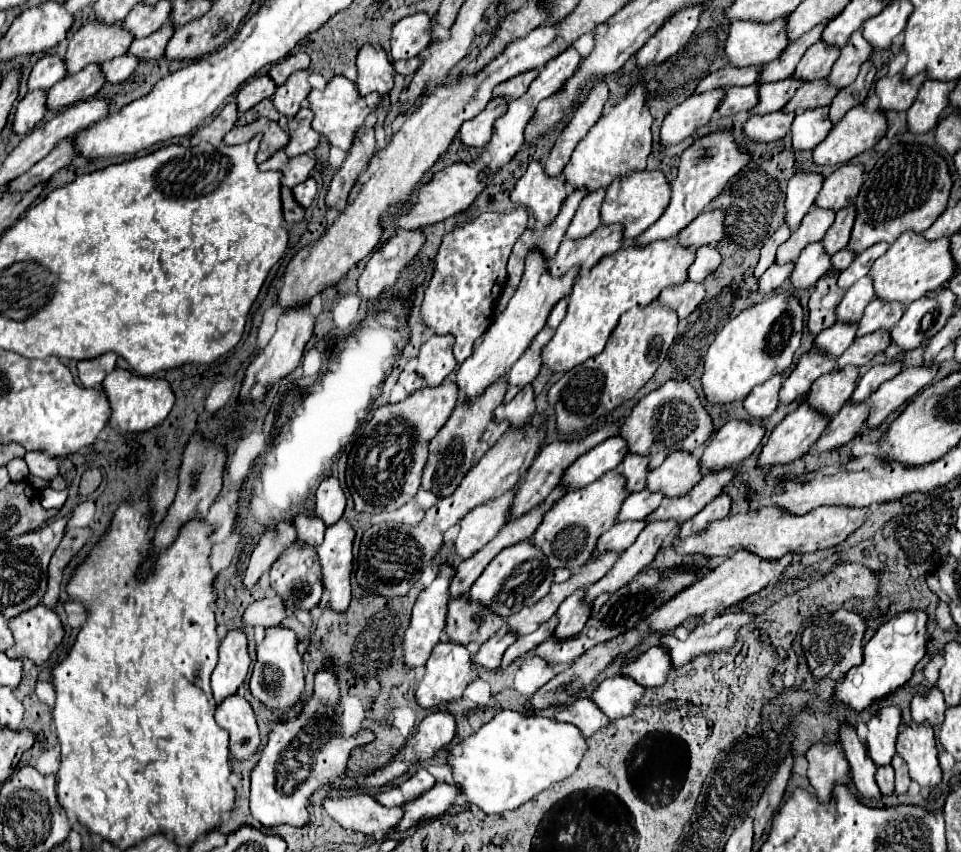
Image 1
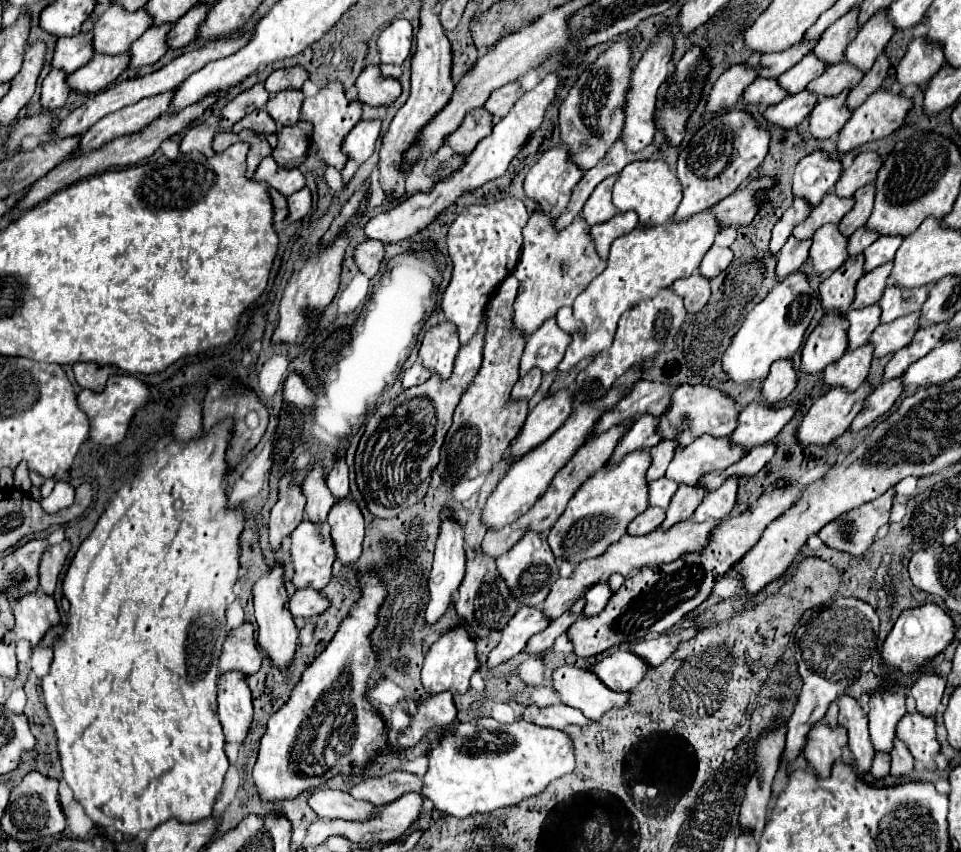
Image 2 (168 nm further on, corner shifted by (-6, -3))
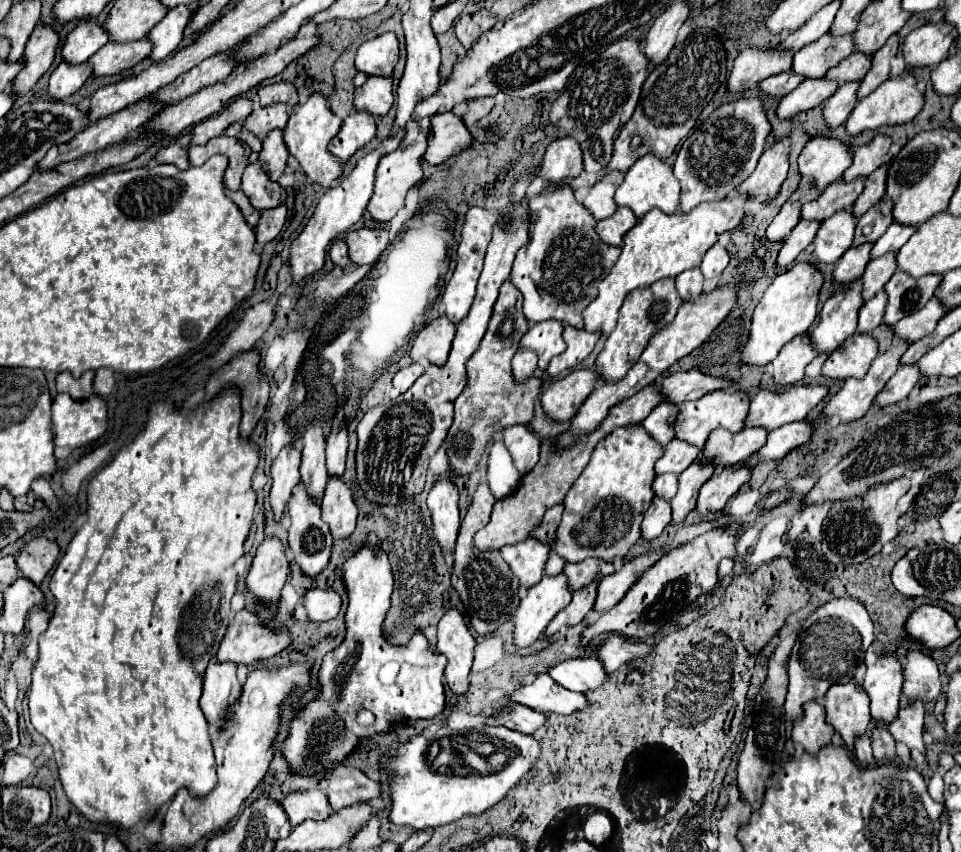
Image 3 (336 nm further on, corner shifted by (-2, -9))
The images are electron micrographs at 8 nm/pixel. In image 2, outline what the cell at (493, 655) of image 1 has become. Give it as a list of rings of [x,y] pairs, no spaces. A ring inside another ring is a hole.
[[[520,607],[516,611],[516,615],[508,621],[508,625],[502,631],[502,641],[498,643],[498,647],[494,651],[490,651],[488,655],[488,665],[496,667],[504,661],[508,661],[510,657],[514,657],[516,653],[520,653],[528,639],[540,631],[544,631],[548,627],[550,619],[542,613],[540,607]]]

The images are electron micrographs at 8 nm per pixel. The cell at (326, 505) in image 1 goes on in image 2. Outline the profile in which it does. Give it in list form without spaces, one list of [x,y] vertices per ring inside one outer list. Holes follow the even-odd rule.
[[[344,457],[336,459],[334,467],[330,469],[330,473],[326,477],[326,483],[328,483],[328,487],[336,499],[348,497],[348,493],[350,493],[348,491],[348,465],[346,465]]]

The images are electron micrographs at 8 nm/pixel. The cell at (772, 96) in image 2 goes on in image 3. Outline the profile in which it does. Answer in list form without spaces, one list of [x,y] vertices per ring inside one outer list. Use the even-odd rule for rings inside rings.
[[[786,71],[786,73],[778,73],[778,75],[772,75],[764,81],[760,81],[760,91],[766,93],[768,97],[778,97],[782,99],[784,95],[792,93],[798,85],[802,83],[802,77],[794,75],[792,71]]]

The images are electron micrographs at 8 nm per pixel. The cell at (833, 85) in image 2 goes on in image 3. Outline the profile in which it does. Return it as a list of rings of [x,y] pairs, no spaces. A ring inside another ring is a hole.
[[[854,51],[840,65],[832,67],[824,77],[842,85],[842,83],[850,83],[850,81],[862,81],[864,75],[868,73],[868,69],[870,69],[870,57]]]

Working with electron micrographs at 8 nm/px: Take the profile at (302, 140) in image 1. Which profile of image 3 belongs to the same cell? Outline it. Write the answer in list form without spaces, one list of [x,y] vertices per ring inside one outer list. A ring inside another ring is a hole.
[[[274,129],[272,133],[268,133],[262,141],[262,151],[260,151],[260,165],[264,167],[264,171],[270,175],[272,181],[278,181],[280,175],[284,173],[286,165],[288,165],[288,149],[284,143],[284,131],[282,129]]]

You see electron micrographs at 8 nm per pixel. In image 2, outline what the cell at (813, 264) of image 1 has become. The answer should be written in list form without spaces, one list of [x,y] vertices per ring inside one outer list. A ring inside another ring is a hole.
[[[824,225],[812,237],[810,257],[816,273],[832,273],[848,259],[848,237],[844,237],[838,225]]]

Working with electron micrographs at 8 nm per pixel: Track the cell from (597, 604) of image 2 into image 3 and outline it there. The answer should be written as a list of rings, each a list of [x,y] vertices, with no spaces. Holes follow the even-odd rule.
[[[662,549],[660,551],[654,551],[650,555],[628,559],[628,561],[624,561],[624,565],[622,565],[620,571],[616,571],[610,577],[602,577],[600,583],[598,583],[594,611],[596,613],[604,613],[604,611],[612,609],[614,605],[618,605],[620,599],[624,597],[624,593],[634,583],[636,575],[642,573],[644,569],[648,569],[656,559],[660,559],[660,555],[662,555]]]

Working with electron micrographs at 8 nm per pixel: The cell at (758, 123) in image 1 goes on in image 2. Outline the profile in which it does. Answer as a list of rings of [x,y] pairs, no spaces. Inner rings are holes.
[[[804,89],[796,95],[788,95],[786,99],[782,99],[776,105],[770,105],[764,111],[764,119],[768,125],[792,129],[792,127],[800,125],[802,119],[806,119],[810,115],[816,101],[818,101],[818,95],[812,95],[808,89]]]

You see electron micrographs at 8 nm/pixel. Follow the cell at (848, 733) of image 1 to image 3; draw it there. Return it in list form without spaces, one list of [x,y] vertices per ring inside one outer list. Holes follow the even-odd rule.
[[[854,681],[836,683],[824,697],[826,721],[842,735],[846,747],[854,751],[854,741],[868,733],[870,709],[864,689],[858,689]]]

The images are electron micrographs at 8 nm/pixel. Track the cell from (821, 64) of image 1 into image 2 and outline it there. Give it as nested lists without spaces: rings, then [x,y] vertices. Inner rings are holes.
[[[854,7],[852,11],[848,11],[848,15],[842,15],[838,21],[834,21],[822,33],[818,45],[814,47],[814,53],[822,61],[826,61],[828,65],[832,65],[832,63],[836,63],[836,61],[842,59],[844,49],[856,37],[858,31],[860,31],[860,25],[858,25],[858,7]]]

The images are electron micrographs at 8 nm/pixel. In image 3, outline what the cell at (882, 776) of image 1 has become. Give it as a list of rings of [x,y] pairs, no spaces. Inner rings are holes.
[[[864,735],[864,737],[858,737],[858,739],[856,739],[856,749],[854,749],[854,753],[856,753],[856,759],[858,759],[858,763],[860,763],[862,767],[868,767],[870,763],[874,763],[874,755],[872,755],[872,741],[870,741],[870,737],[868,737],[868,735]]]

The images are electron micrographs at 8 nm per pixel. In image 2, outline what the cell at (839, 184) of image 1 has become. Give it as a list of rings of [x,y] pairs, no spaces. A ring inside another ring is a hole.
[[[874,151],[858,153],[856,159],[852,161],[852,165],[842,171],[842,175],[836,183],[836,189],[834,189],[836,195],[852,197],[856,193],[856,189],[860,189],[876,179],[876,173],[880,167],[882,167],[882,159],[878,153],[874,153]]]

